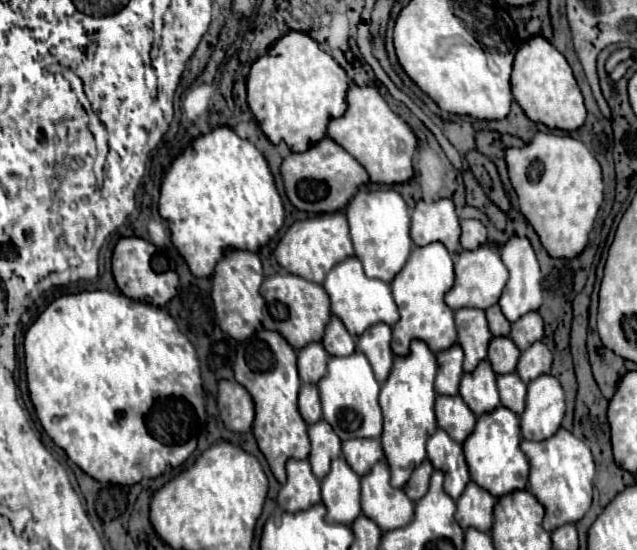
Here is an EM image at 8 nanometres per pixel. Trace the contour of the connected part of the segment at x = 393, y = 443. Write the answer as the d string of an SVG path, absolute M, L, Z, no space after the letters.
M413 340L407 356L395 356L393 368L387 380L381 384L381 394L379 394L379 406L383 412L381 446L391 470L391 482L397 488L403 488L413 468L425 460L425 442L437 430L437 420L433 410L437 398L433 390L435 374L437 374L435 354L425 346L425 342Z

